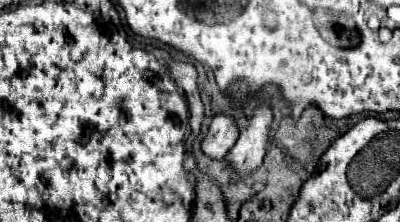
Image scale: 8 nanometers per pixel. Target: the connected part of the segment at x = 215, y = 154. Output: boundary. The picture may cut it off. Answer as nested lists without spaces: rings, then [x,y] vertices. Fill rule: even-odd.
[[[219,111],[211,121],[209,133],[203,139],[201,149],[205,155],[209,155],[213,159],[221,159],[233,147],[237,137],[239,137],[239,127],[235,123],[235,117],[231,113]]]

